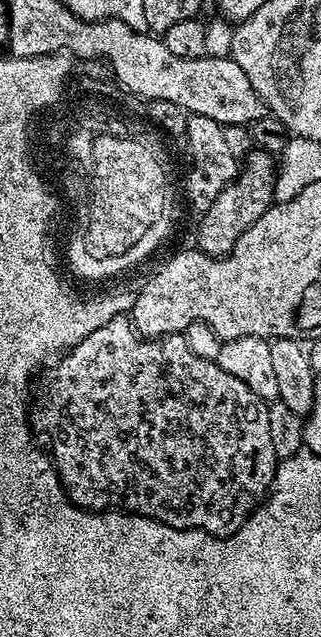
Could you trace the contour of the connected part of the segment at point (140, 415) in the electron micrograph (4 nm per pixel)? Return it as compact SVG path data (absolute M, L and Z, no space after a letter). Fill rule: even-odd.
M122 315L111 319L111 323L100 325L99 331L87 335L87 339L83 339L74 349L68 350L57 363L49 382L42 387L41 394L38 397L36 394L29 411L29 419L32 432L38 438L45 437L44 444L53 465L57 468L57 478L77 508L135 513L138 517L151 517L154 521L171 526L172 529L199 529L213 537L229 537L240 531L246 519L269 496L273 476L276 475L279 464L275 447L271 447L269 405L262 401L259 395L255 395L251 387L239 383L239 379L235 379L233 375L227 375L227 371L223 371L223 367L219 367L216 361L199 359L199 355L195 355L195 351L187 347L184 336L170 335L146 339L133 328L130 318Z

